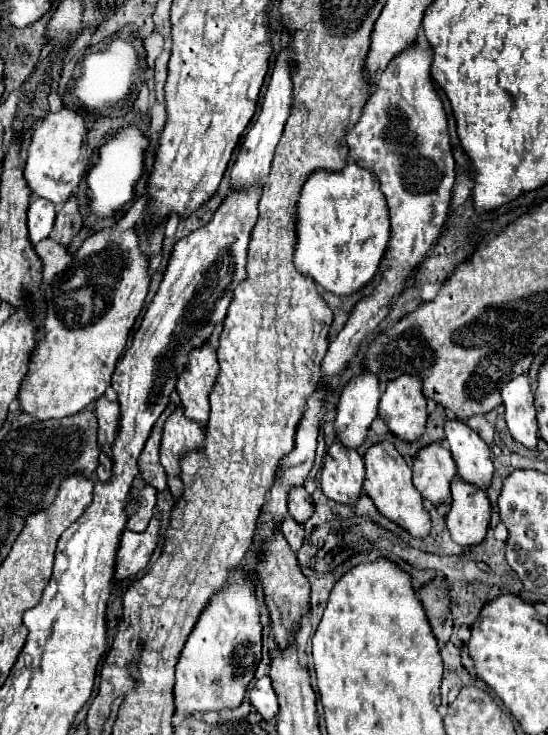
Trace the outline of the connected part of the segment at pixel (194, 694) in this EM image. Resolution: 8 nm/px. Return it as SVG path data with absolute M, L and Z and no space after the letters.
M238 566L230 572L230 582L208 600L208 606L192 628L176 666L174 700L180 714L238 708L242 704L246 686L260 664L262 650L262 624L256 590L258 584L252 582L252 578L244 578L244 570Z

